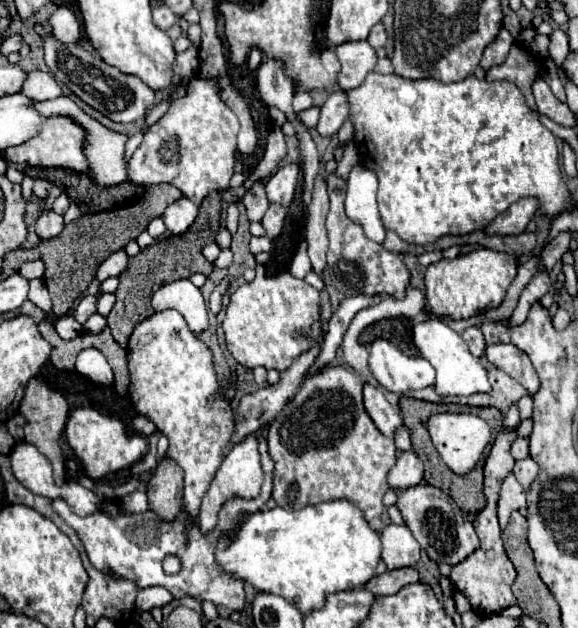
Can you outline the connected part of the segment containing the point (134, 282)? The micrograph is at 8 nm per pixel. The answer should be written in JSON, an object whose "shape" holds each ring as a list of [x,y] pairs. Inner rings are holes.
{"shape":[[[219,192],[209,194],[201,208],[199,208],[199,216],[193,222],[193,226],[189,228],[189,232],[181,234],[181,236],[171,236],[171,238],[163,238],[159,242],[155,242],[153,246],[143,248],[137,256],[129,258],[125,270],[119,274],[119,288],[115,292],[117,302],[111,310],[111,314],[107,316],[107,326],[113,332],[113,338],[117,340],[117,344],[121,344],[121,348],[127,346],[129,336],[133,334],[133,328],[137,324],[141,324],[141,320],[147,320],[149,316],[155,314],[153,308],[149,308],[151,296],[153,292],[157,292],[157,288],[161,288],[167,282],[175,282],[181,278],[189,278],[197,272],[209,276],[213,266],[211,262],[207,262],[201,254],[203,246],[207,242],[213,242],[217,232],[219,232]],[[205,214],[207,214],[207,224],[205,224]],[[209,232],[209,234],[207,234]]]}

